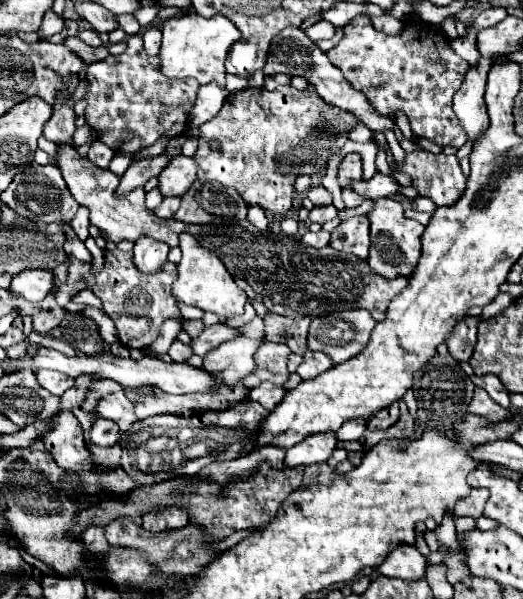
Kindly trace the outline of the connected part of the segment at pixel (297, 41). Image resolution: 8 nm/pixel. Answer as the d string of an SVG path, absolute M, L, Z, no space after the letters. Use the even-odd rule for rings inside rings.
M289 26L287 30L281 30L273 42L271 42L271 50L267 54L267 62L265 62L265 68L263 68L265 76L271 76L271 74L277 74L277 72L285 72L289 76L301 76L305 78L309 84L315 86L317 94L329 104L329 106L337 106L345 112L351 112L355 114L365 126L369 126L371 130L375 132L381 132L383 128L391 128L391 120L389 118L383 118L383 114L375 114L375 110L371 110L371 104L367 102L365 94L355 90L345 78L343 78L343 72L333 66L327 58L327 54L311 40L307 38L305 30L301 28L293 28Z

